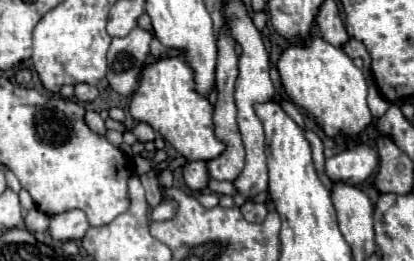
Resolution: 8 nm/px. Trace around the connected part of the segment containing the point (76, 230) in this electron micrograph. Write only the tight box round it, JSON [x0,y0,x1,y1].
[49,210,89,242]

